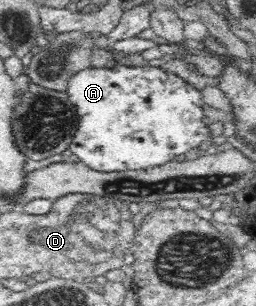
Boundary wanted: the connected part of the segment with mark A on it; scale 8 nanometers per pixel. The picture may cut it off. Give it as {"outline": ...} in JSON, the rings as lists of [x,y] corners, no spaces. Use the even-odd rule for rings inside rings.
{"outline":[[[92,66],[74,73],[68,80],[65,92],[79,117],[78,129],[75,129],[69,149],[92,170],[110,173],[157,168],[166,162],[183,158],[183,154],[190,149],[212,139],[210,129],[202,122],[202,106],[205,103],[201,90],[164,67]]]}

